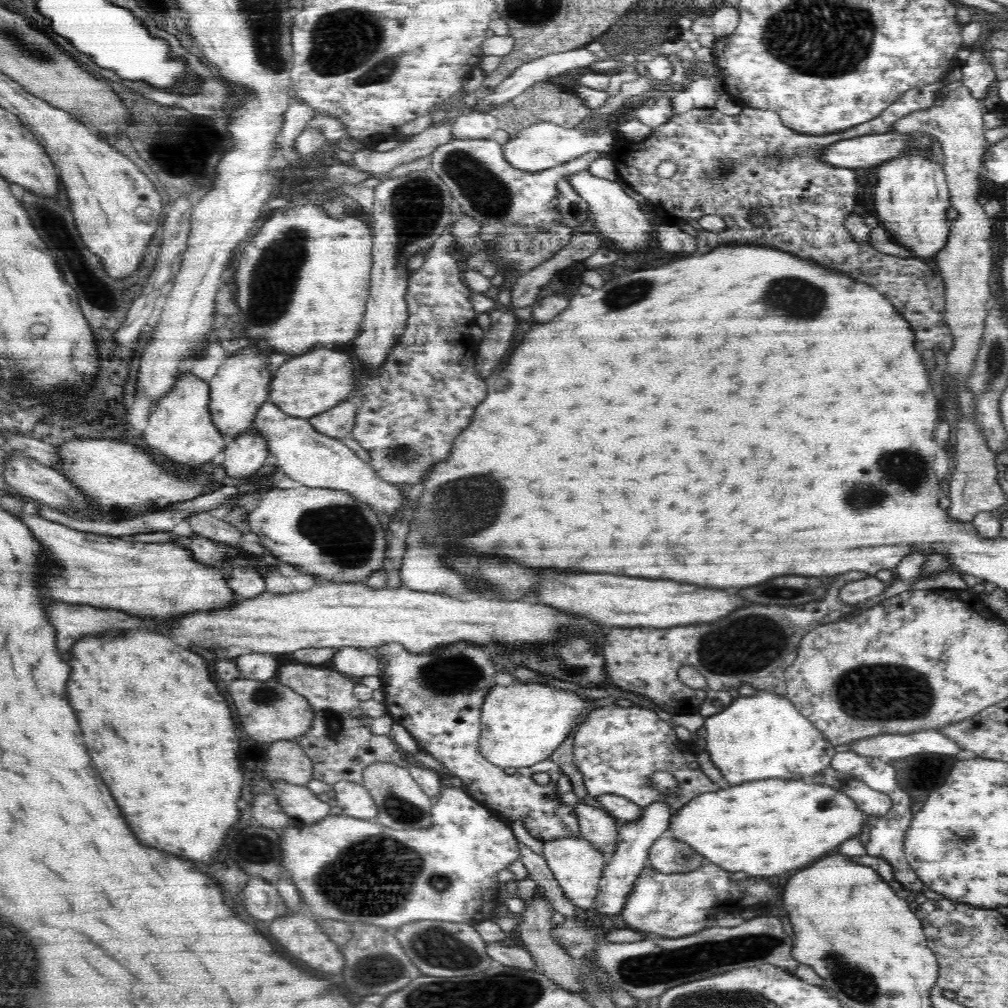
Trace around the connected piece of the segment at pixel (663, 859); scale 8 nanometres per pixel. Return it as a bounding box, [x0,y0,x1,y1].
[647,834,704,873]

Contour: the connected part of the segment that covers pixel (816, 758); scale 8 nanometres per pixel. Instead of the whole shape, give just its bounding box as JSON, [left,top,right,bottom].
[704,690,835,785]

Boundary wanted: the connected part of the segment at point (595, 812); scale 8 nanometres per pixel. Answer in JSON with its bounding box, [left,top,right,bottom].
[574,803,618,856]

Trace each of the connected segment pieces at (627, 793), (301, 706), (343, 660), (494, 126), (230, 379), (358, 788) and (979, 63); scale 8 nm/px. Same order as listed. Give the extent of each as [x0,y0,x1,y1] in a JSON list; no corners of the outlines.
[[573,704,723,815],[228,680,314,743],[332,647,383,677],[450,112,498,140],[210,345,272,437],[333,781,378,819],[961,46,996,102]]

